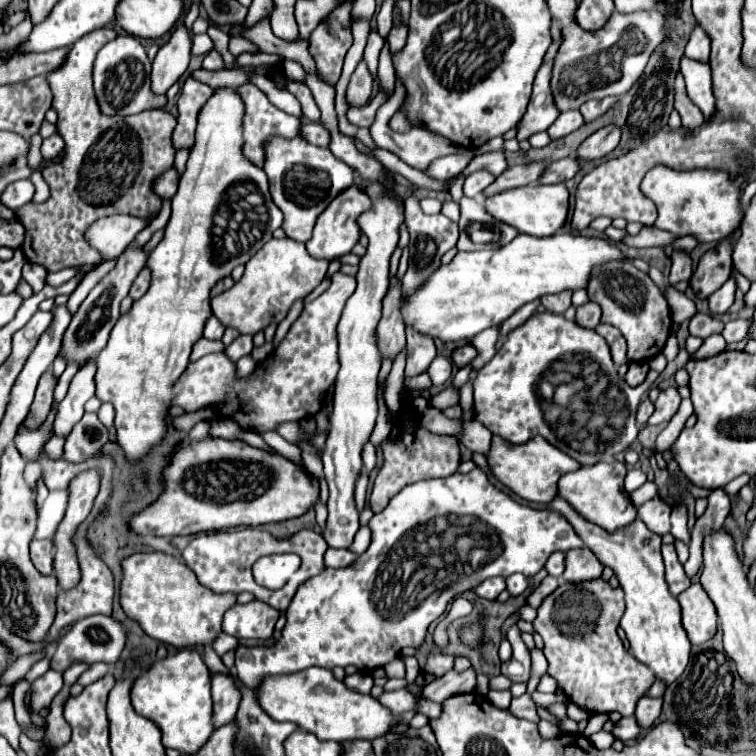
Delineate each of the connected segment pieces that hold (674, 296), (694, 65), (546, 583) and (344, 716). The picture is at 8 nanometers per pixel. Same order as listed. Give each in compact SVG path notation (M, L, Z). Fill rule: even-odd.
M668 286L666 300L668 300L668 304L670 304L672 320L674 320L674 322L690 320L690 318L694 318L694 314L698 312L696 306L694 306L694 302L692 302L688 296L684 296L682 292L678 292L676 288L672 288L672 286Z
M682 56L680 72L686 78L686 90L688 90L690 100L702 110L704 120L708 120L712 116L712 110L714 110L710 66L706 62L698 62L698 60L692 60L688 56Z
M546 576L540 584L538 584L538 588L528 596L528 606L532 606L532 608L538 608L540 606L540 602L548 596L548 594L552 594L556 588L558 588L558 578L554 578L554 576Z
M308 668L298 674L264 678L258 690L258 702L274 720L294 722L302 730L316 734L320 740L334 740L340 744L352 740L372 742L400 724L398 716L390 708L382 706L372 694L348 690L344 682L338 682L332 672L324 668Z

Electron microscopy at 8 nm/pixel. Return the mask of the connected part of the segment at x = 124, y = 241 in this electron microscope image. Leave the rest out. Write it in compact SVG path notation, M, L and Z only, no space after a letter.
M124 214L108 216L96 220L86 232L86 238L100 254L106 256L106 260L110 260L120 256L142 228L146 228L146 222L140 218Z

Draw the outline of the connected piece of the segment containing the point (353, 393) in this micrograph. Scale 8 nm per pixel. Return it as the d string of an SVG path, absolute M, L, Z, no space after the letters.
M386 188L390 196L372 202L372 208L358 218L360 230L368 236L370 244L360 260L356 274L358 288L346 302L342 318L338 322L338 358L340 372L334 386L334 412L330 420L330 434L324 444L324 476L330 488L328 498L328 526L322 532L330 548L348 548L358 532L358 510L354 504L354 484L362 470L362 446L368 442L376 418L378 418L378 372L380 372L380 348L376 346L376 326L382 314L382 298L388 292L388 268L390 256L398 244L398 228L404 222L404 210L394 200L394 192Z

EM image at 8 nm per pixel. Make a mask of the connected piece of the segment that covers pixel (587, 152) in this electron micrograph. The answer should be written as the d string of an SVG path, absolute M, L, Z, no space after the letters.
M604 126L578 146L576 158L580 162L604 158L618 146L618 142L620 142L620 130L616 126Z

